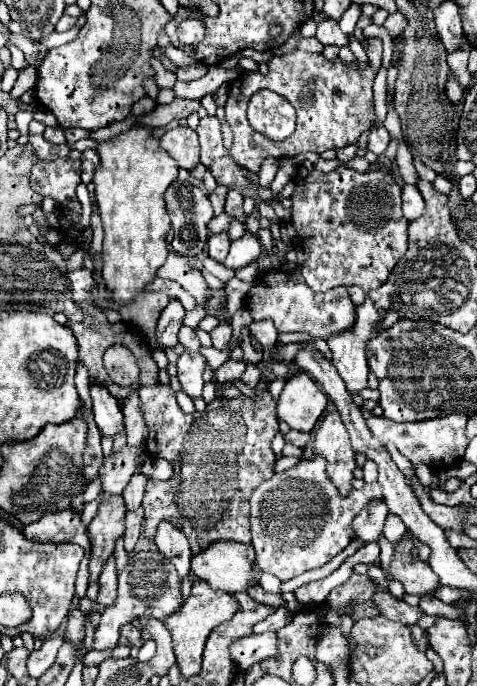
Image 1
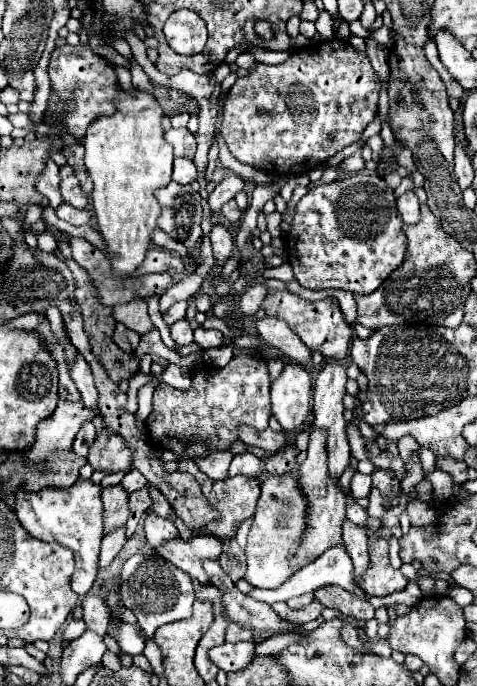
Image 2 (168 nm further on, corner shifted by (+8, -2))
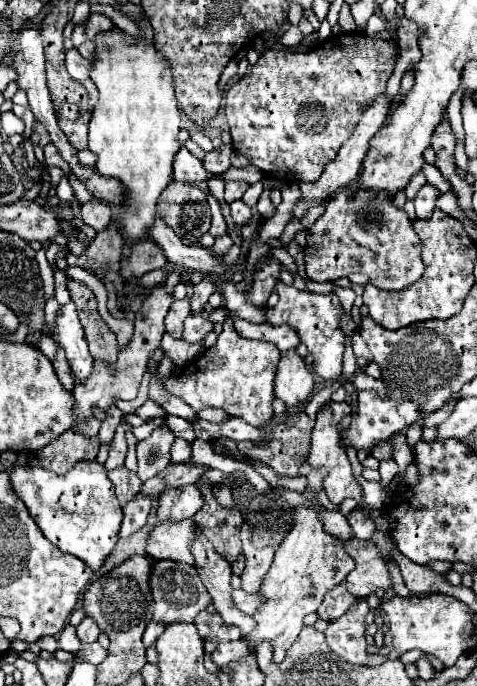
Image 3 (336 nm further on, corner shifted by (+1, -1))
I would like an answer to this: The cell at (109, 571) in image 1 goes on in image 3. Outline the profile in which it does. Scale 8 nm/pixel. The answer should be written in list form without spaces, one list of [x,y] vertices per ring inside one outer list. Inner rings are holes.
[[[84,617],[84,621],[76,627],[76,633],[82,639],[82,643],[92,643],[92,641],[98,639],[98,635],[102,631],[100,631],[100,627],[96,625],[96,621],[92,617]]]

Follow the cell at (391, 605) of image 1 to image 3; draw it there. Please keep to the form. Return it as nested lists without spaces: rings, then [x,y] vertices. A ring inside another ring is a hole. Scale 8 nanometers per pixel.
[[[340,583],[338,587],[334,587],[332,591],[326,593],[322,605],[318,607],[318,617],[324,619],[324,621],[332,621],[332,619],[338,619],[342,617],[354,603],[358,601],[358,597],[354,597],[352,593],[346,591],[346,585]]]

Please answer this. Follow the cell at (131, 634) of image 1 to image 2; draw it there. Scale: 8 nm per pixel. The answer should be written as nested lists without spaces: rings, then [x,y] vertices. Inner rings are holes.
[[[111,624],[109,626],[109,636],[117,638],[121,650],[125,654],[143,654],[143,648],[145,648],[145,634],[139,630],[139,626],[133,626],[133,624]]]

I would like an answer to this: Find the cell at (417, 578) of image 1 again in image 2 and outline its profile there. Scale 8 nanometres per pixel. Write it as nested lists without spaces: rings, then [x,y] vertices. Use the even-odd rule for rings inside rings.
[[[379,538],[373,544],[369,544],[369,560],[371,566],[365,570],[365,574],[359,578],[359,588],[369,596],[387,596],[393,592],[399,592],[407,586],[407,578],[391,568],[389,564],[389,552],[387,552],[387,540]]]

